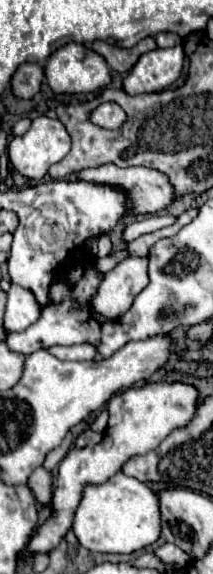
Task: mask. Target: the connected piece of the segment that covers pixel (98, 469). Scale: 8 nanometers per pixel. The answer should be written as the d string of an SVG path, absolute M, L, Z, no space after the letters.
M157 382L157 384L147 384L143 388L129 388L121 394L115 394L107 406L109 424L107 424L103 440L93 448L81 448L81 450L71 448L69 454L63 458L57 470L55 492L51 500L51 506L55 508L55 512L39 528L39 534L35 534L33 540L29 542L29 556L39 552L49 552L51 548L55 548L55 544L59 544L59 536L63 536L63 532L71 528L73 512L79 504L83 484L87 482L101 484L109 480L115 472L119 472L121 466L131 456L147 454L155 450L171 430L181 428L183 424L187 424L187 420L191 420L191 416L195 414L195 406L197 406L197 390L181 382L175 382L175 384Z

